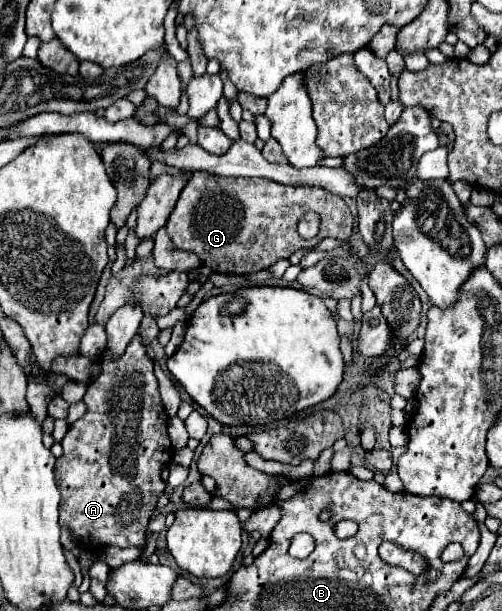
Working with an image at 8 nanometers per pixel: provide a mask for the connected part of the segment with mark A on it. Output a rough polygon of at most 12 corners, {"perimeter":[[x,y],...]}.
{"perimeter":[[140,335],[62,439],[60,525],[144,545],[174,449]]}

